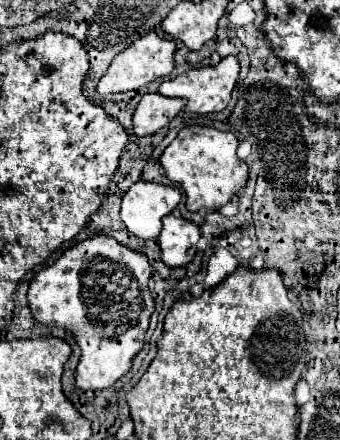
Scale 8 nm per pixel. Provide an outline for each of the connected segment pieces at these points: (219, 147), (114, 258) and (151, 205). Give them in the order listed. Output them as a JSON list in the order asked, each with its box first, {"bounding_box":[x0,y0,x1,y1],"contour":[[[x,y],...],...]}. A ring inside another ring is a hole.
[{"bounding_box":[160,124,248,210],"contour":[[[198,124],[182,128],[178,136],[166,146],[160,156],[160,164],[166,170],[166,178],[184,188],[188,210],[218,210],[246,184],[248,166],[236,156],[236,148],[236,134]]]},{"bounding_box":[28,234,154,390],"contour":[[[96,234],[72,248],[68,248],[52,266],[42,268],[28,288],[28,304],[32,316],[44,326],[60,326],[74,334],[82,358],[76,368],[76,386],[80,390],[102,390],[114,386],[132,366],[134,356],[144,346],[144,336],[148,330],[148,320],[154,312],[154,300],[150,296],[150,276],[152,268],[146,254],[134,252],[122,246],[118,240]]]},{"bounding_box":[122,180,180,238],"contour":[[[138,180],[122,196],[122,222],[138,238],[156,238],[162,230],[162,218],[180,202],[176,186]]]}]

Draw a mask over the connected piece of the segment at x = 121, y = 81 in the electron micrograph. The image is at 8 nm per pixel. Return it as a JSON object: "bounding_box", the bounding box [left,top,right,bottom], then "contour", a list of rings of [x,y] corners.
{"bounding_box":[98,32,176,94],"contour":[[[150,32],[142,36],[140,40],[132,42],[124,52],[120,52],[106,74],[98,82],[98,92],[100,94],[114,94],[114,92],[128,92],[128,90],[138,90],[144,84],[164,78],[174,70],[174,52],[176,52],[176,42],[160,38],[156,32]]]}

